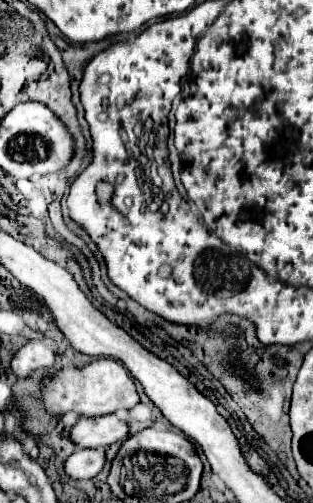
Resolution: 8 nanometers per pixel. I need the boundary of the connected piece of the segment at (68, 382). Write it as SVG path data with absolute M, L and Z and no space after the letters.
M97 359L83 369L59 369L55 375L45 379L45 385L47 387L43 393L43 403L51 413L57 415L77 411L83 417L99 417L115 413L119 409L131 409L141 401L129 371L113 359Z

